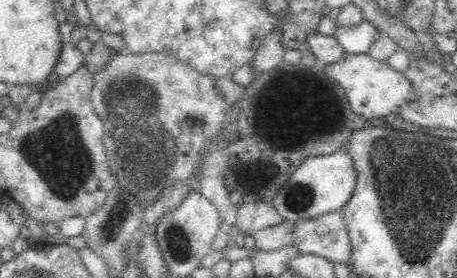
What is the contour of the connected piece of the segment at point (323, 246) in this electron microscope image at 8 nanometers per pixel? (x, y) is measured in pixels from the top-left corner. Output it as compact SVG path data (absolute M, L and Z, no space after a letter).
M342 210L290 222L290 246L300 254L324 256L330 262L348 262L350 244Z

